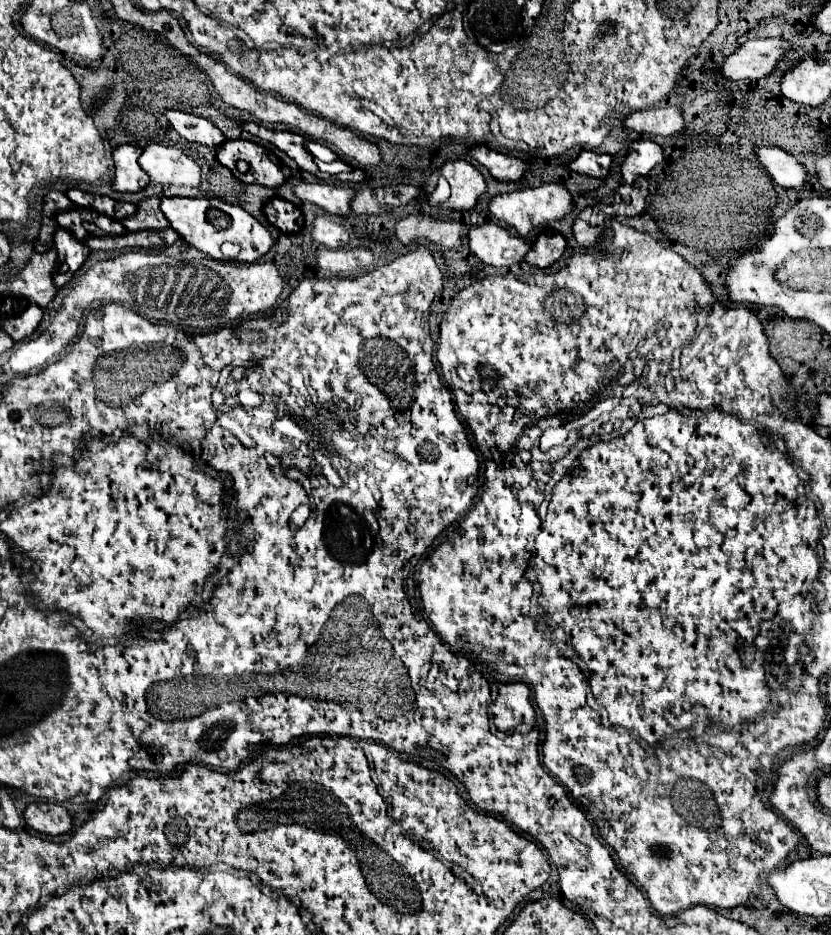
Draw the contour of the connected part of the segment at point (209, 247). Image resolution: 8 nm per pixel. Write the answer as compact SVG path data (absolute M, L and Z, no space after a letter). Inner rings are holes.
M162 198L162 206L160 210L164 212L164 216L170 220L170 226L194 248L198 248L200 252L220 260L222 258L222 250L220 246L224 242L234 242L240 244L242 250L238 254L240 262L256 262L260 258L264 258L272 246L274 246L274 238L268 232L268 228L264 224L260 224L252 214L248 214L244 208L240 206L232 206L226 204L218 198Z

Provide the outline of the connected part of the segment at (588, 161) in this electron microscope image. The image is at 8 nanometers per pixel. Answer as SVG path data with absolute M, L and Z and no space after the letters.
M580 152L580 156L568 164L574 172L584 174L584 176L594 176L594 178L606 178L610 174L612 166L612 156L610 154L600 154L600 152Z

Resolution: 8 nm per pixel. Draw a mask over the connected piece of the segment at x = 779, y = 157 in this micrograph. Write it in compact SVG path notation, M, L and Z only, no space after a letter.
M760 146L756 148L756 154L778 186L788 190L802 190L808 184L810 180L808 170L792 154L784 152L782 148Z

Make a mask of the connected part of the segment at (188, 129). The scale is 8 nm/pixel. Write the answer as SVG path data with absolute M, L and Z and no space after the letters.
M166 110L164 114L166 114L168 122L172 124L172 128L182 138L186 138L188 142L204 144L208 148L216 148L216 146L226 142L226 136L206 118L186 114L186 112L180 112L180 110Z

